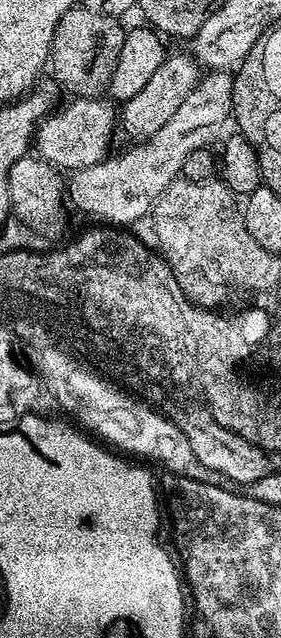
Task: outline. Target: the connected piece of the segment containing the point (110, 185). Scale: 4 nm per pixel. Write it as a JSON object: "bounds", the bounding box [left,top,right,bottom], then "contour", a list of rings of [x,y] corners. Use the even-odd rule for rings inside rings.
{"bounds":[68,70,233,228],"contour":[[[225,70],[203,73],[196,88],[184,96],[184,104],[176,108],[172,120],[168,120],[156,136],[147,142],[131,145],[131,150],[123,154],[107,157],[105,162],[73,171],[68,178],[69,205],[71,202],[82,214],[95,214],[99,223],[111,227],[130,228],[133,222],[141,218],[143,221],[154,209],[156,200],[160,200],[164,188],[180,177],[184,160],[188,160],[192,152],[213,147],[213,142],[219,141],[222,125],[232,118],[233,87],[233,77]]]}

